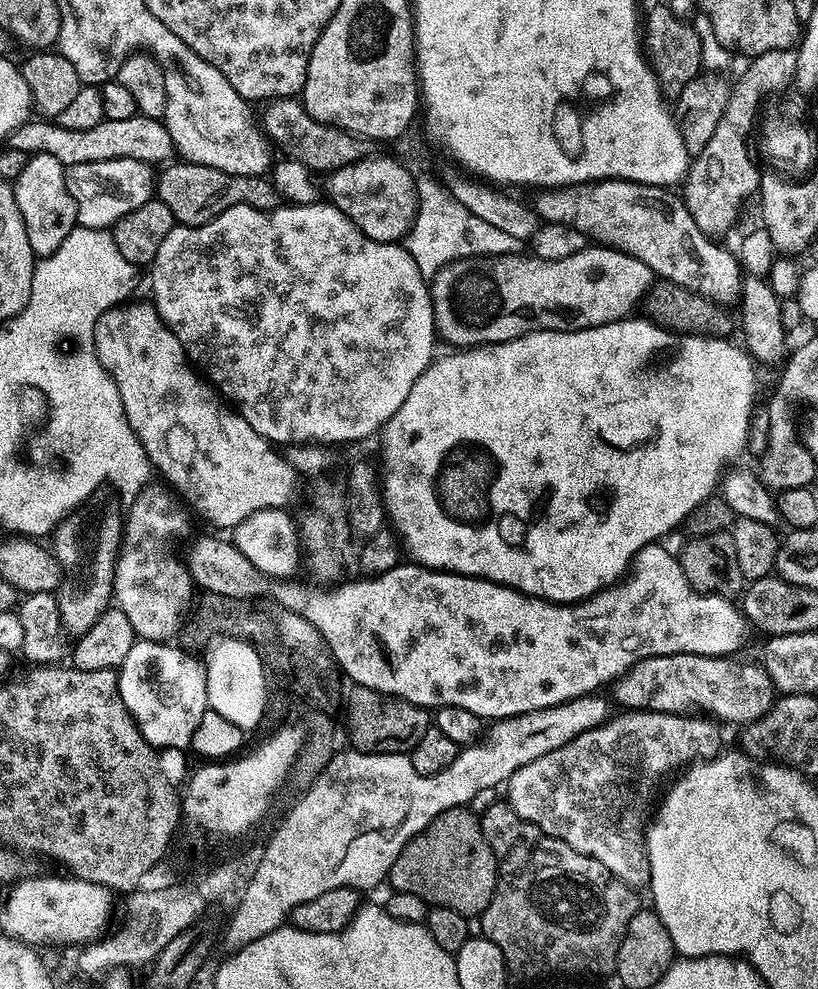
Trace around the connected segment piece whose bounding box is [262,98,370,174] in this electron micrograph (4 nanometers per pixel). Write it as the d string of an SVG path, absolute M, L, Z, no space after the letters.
M275 98L267 101L263 107L265 107L264 124L262 123L263 135L275 147L277 144L284 151L282 153L287 159L297 160L313 173L324 174L369 155L369 141L362 140L359 136L351 136L339 128L331 128L328 124L322 124L310 118L310 114L304 109L299 99Z

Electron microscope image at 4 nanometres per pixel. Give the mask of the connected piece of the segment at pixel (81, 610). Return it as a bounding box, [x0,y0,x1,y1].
[51,512,122,638]

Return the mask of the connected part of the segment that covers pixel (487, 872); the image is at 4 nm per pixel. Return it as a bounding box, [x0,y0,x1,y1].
[387,806,496,918]

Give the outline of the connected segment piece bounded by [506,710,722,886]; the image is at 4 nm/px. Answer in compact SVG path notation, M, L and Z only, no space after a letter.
M635 710L622 715L626 716L616 717L615 715L607 723L601 724L599 728L586 730L582 734L578 734L578 738L574 738L566 746L558 746L558 750L550 750L550 754L542 754L542 758L534 758L534 762L530 762L526 766L519 768L506 781L506 789L508 788L506 800L526 822L538 826L546 834L550 834L562 842L566 842L566 846L570 846L574 850L578 850L582 854L586 854L590 858L602 862L602 866L606 866L612 875L617 876L624 883L640 886L640 884L643 885L648 879L648 850L646 847L646 821L650 816L650 808L648 812L648 799L651 798L652 791L655 790L660 776L666 775L671 768L681 767L680 769L683 769L693 762L711 758L721 751L722 745L720 745L720 732L715 728L717 725L708 718L699 718L692 714L675 716L674 714L666 714L665 712L637 712Z

